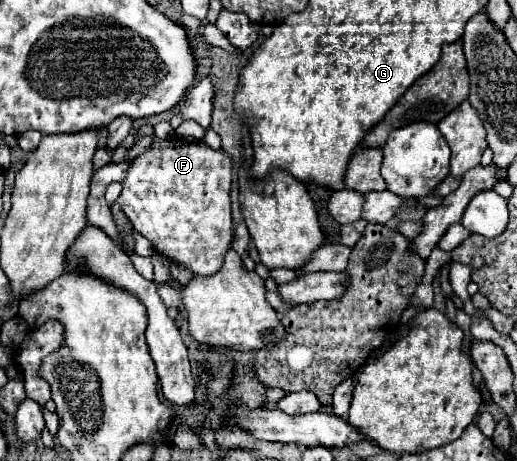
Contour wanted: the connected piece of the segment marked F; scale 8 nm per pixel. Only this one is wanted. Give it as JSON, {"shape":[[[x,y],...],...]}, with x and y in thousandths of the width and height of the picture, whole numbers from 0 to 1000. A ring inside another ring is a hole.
{"shape":[[[290,269],[275,273],[259,291],[259,308],[271,299],[294,299],[294,317],[263,338],[248,364],[248,382],[236,395],[240,412],[228,425],[236,460],[248,469],[255,490],[294,525],[298,542],[325,564],[352,573],[371,586],[375,599],[418,594],[429,581],[433,555],[449,529],[449,443],[445,443],[445,395],[449,395],[449,347],[433,325],[414,325],[395,308],[360,308],[344,295],[306,299]]]}

